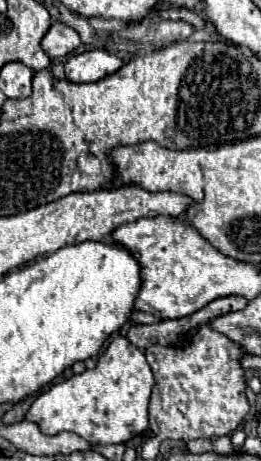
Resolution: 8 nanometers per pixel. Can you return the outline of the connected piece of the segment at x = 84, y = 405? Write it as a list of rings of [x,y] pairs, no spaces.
[[[116,336],[100,356],[96,368],[52,384],[32,402],[26,420],[34,422],[44,434],[68,430],[90,444],[124,444],[136,434],[148,430],[148,402],[152,386],[154,378],[144,352],[130,344],[128,338]]]

